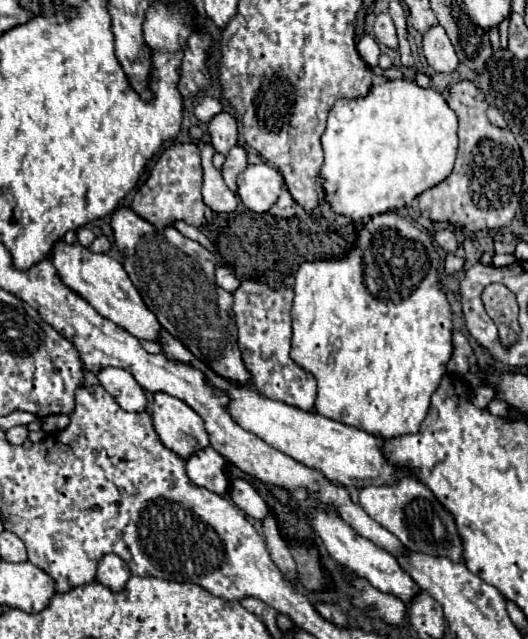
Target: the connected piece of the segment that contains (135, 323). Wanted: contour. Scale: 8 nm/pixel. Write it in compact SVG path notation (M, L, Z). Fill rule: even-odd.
M59 241L53 249L53 259L51 263L57 267L61 281L71 287L75 293L85 297L103 317L111 319L137 339L149 339L149 341L159 341L161 339L161 325L157 317L147 309L143 299L139 297L139 291L127 277L123 265L109 257L109 255L97 255L91 253L83 245L67 245L65 241Z

